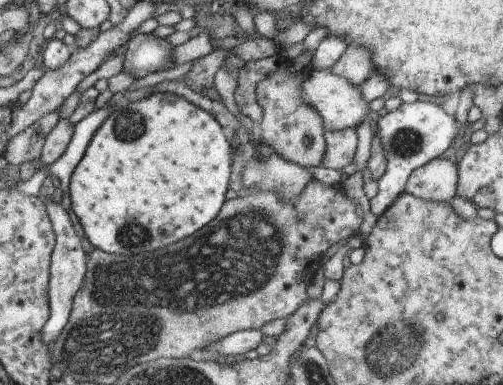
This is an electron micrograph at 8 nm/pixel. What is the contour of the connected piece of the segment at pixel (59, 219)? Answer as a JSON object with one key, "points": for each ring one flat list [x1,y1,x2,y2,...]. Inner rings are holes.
{"points":[[41,197,46,211,50,215,52,221,52,229,57,235,57,244,53,251,51,263,51,289,49,291,51,297,51,316,43,331,44,341,52,343,62,333,62,330,68,325,75,302,76,294,82,289,85,282,88,266,86,264,86,253,84,253,84,245,76,233,76,227,68,215,68,211,62,205,54,203,50,197]]}

